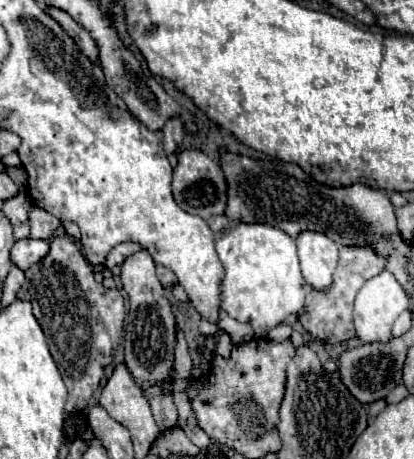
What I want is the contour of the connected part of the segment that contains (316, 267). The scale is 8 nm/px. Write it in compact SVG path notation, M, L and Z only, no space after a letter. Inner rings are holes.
M301 231L295 241L297 241L297 253L299 253L301 271L303 271L305 281L309 285L313 285L315 289L329 287L331 277L333 277L333 269L337 267L337 243L319 231Z

